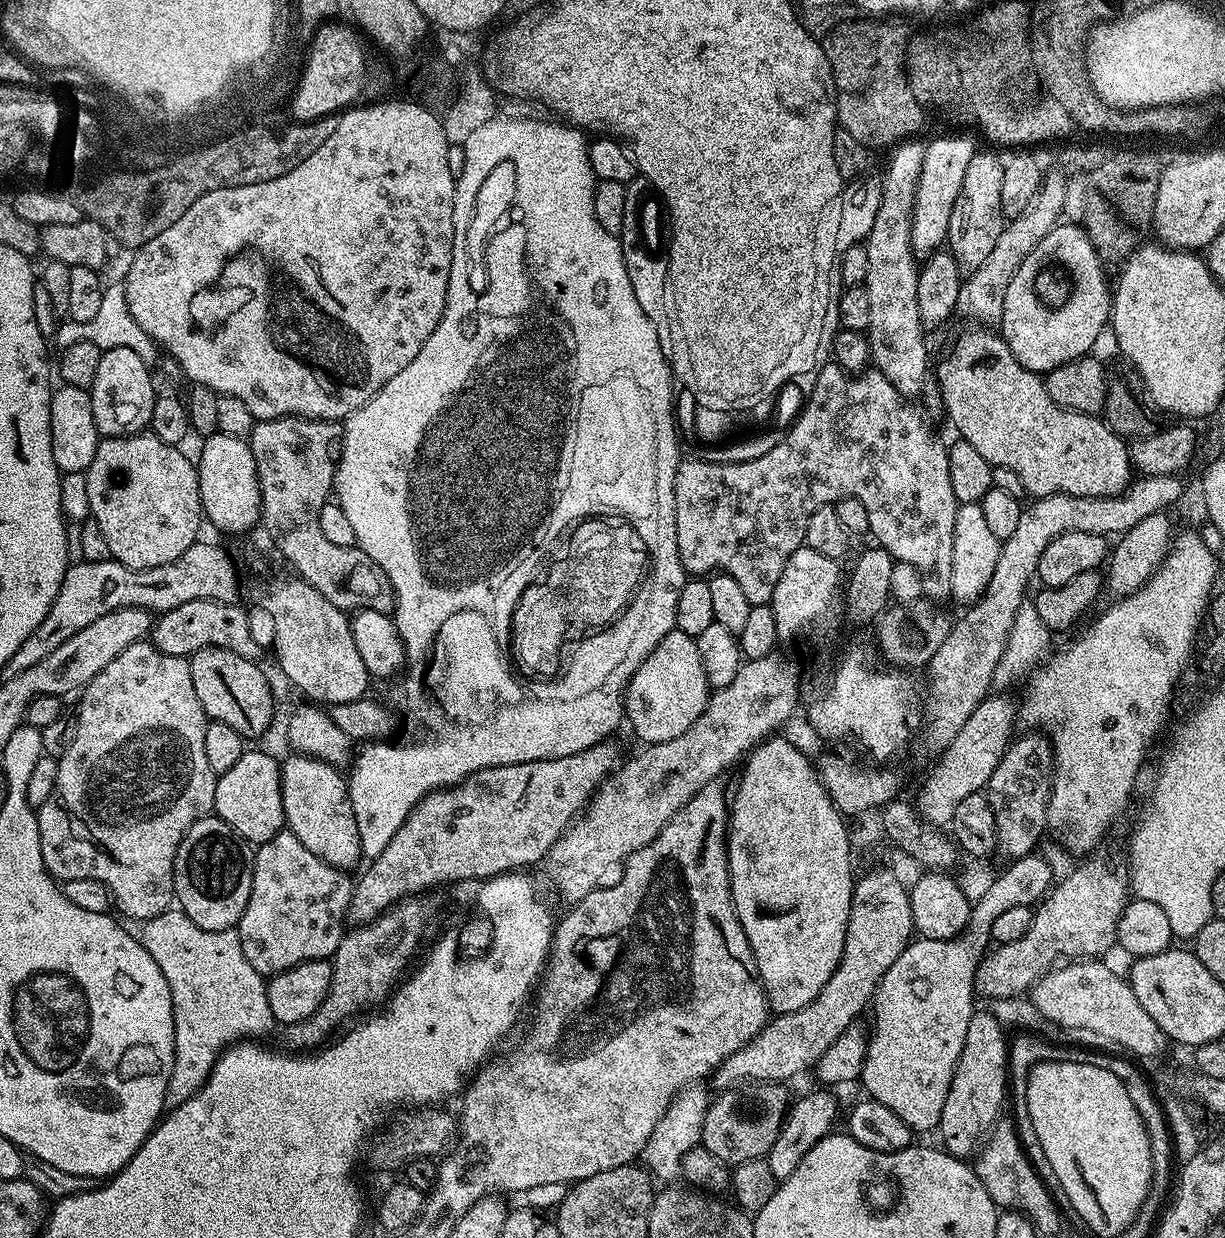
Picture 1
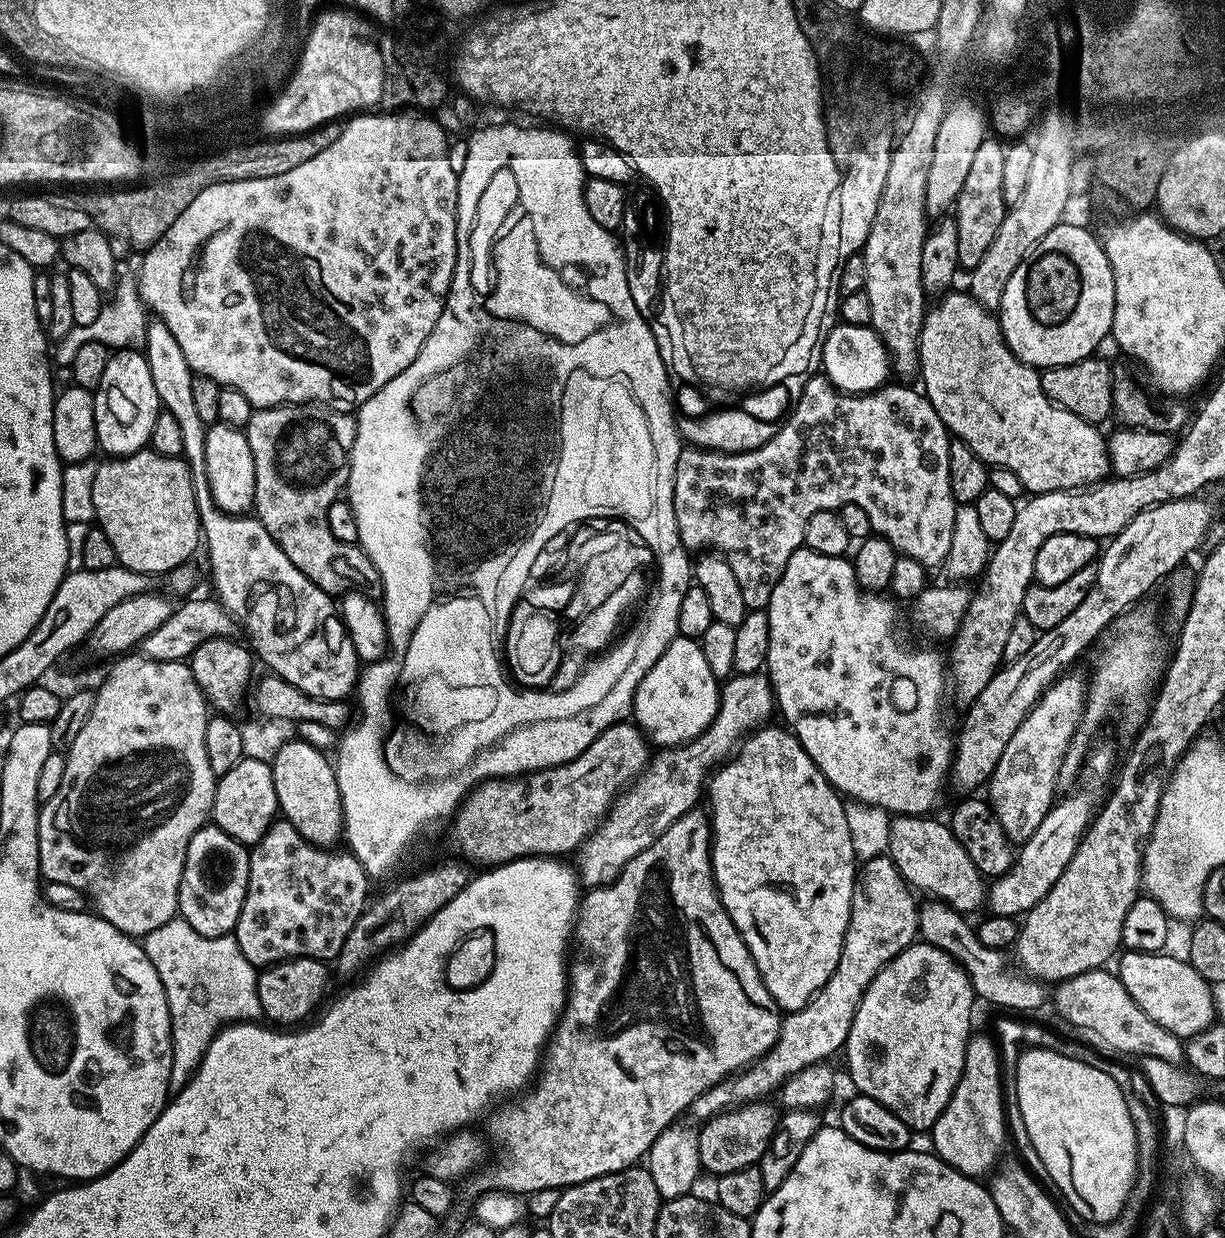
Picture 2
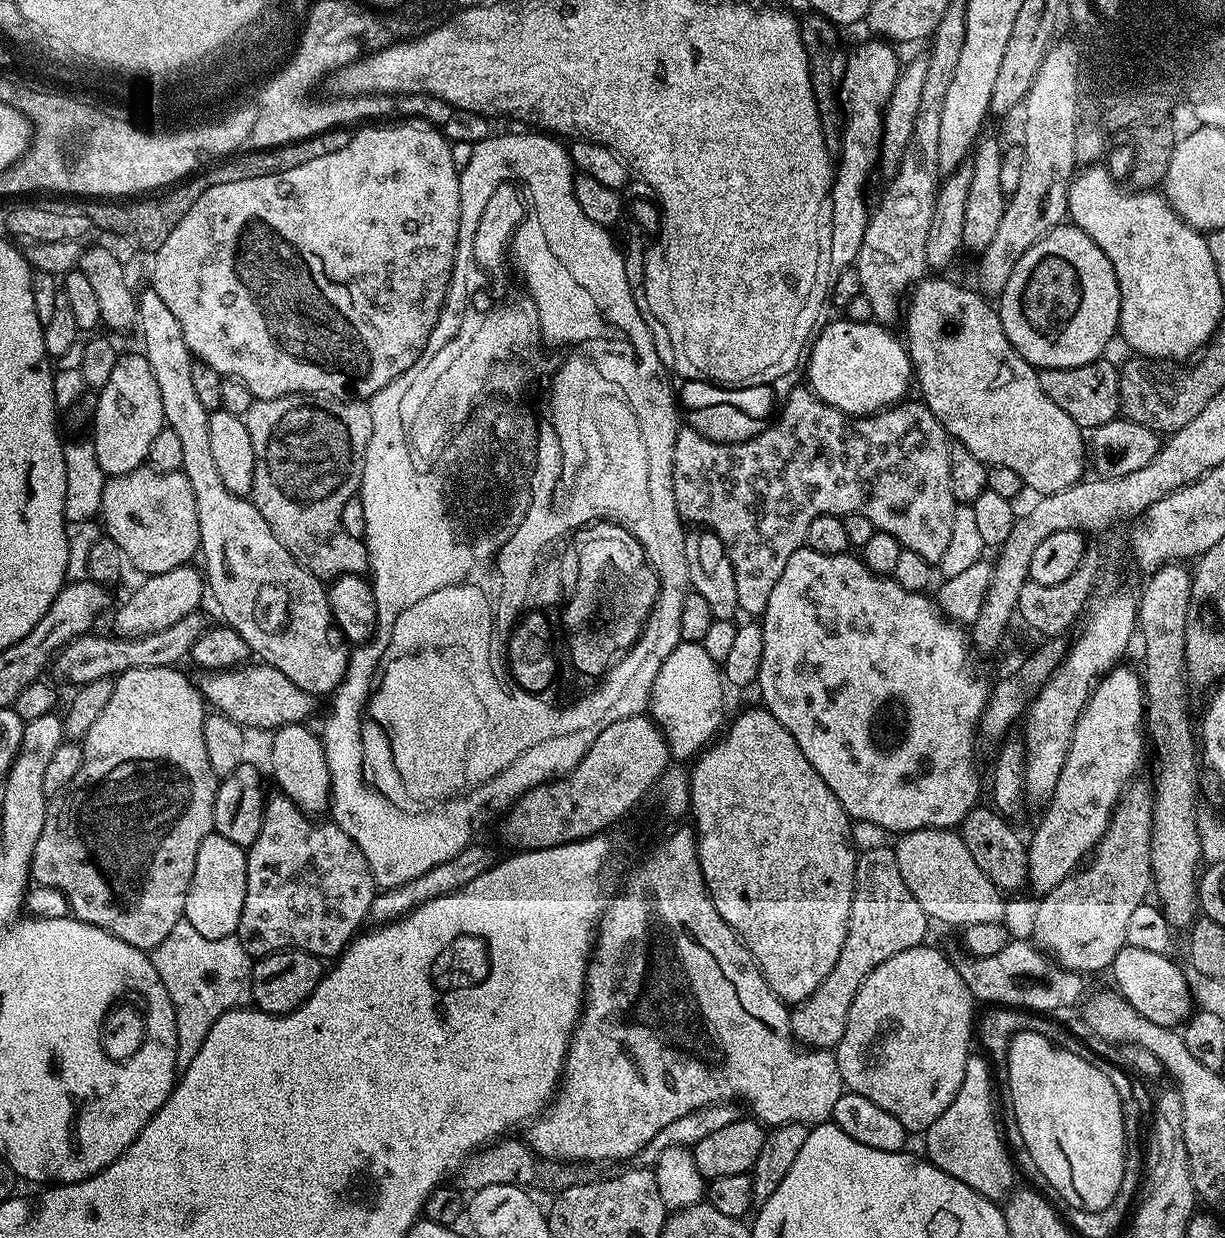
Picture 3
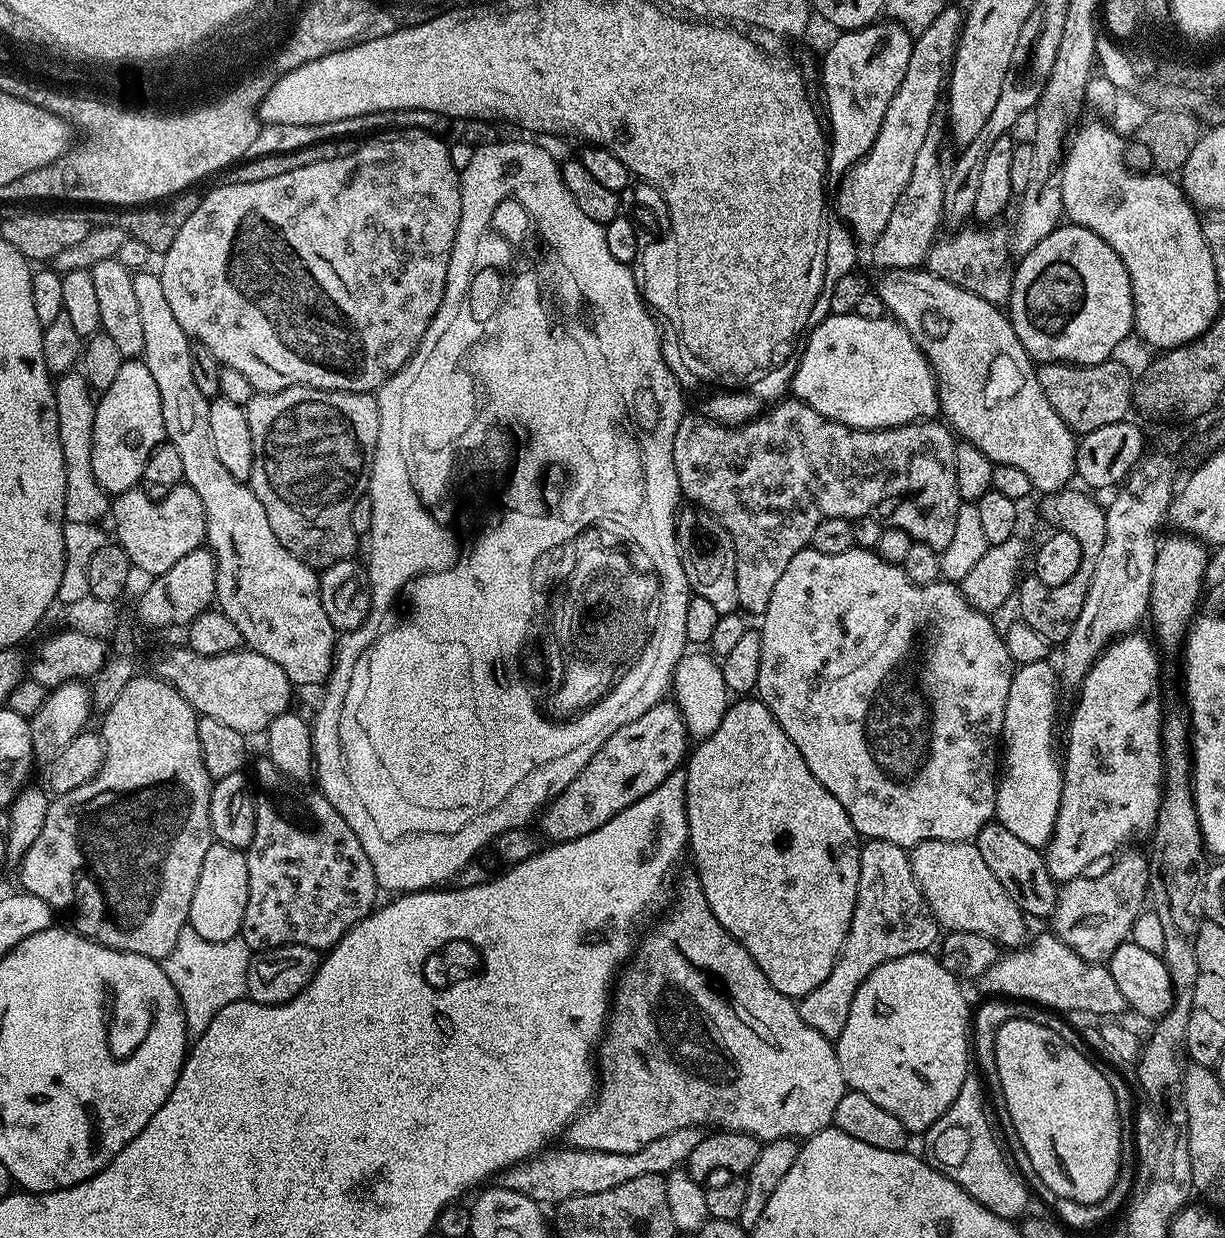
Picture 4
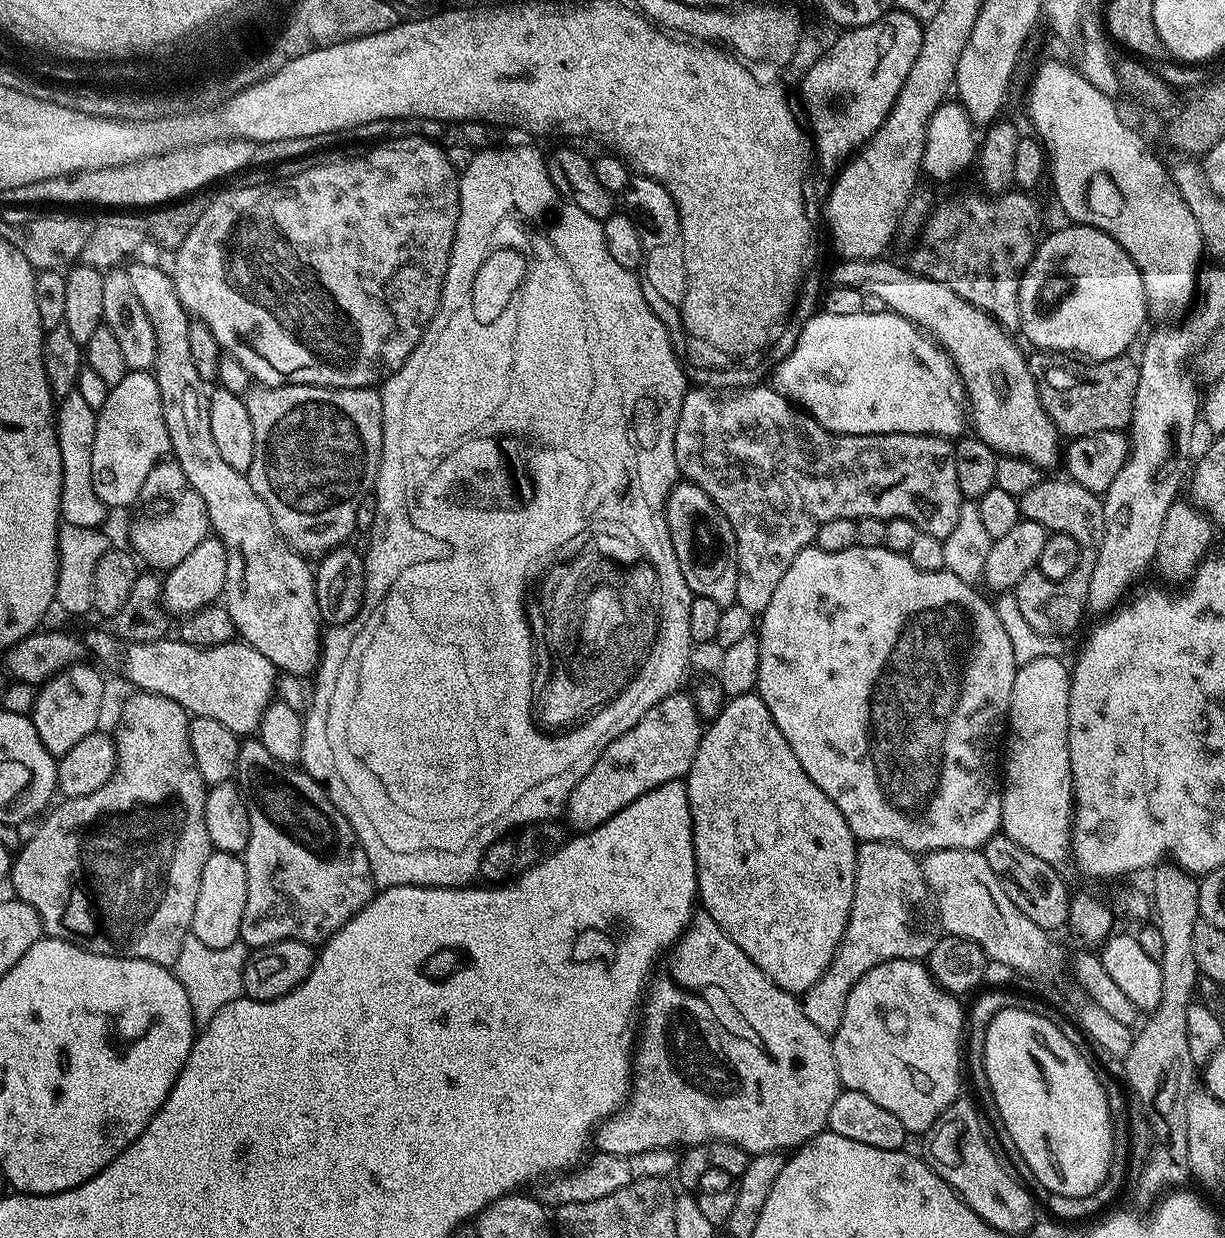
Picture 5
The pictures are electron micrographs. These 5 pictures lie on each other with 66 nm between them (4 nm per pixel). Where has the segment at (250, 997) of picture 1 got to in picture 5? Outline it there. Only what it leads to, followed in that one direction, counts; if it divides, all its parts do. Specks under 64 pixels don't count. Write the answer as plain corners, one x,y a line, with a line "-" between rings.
191,934
182,942
174,971
178,982
182,982
182,990
186,990
186,998
190,998
192,1016
197,1025
208,1024
222,1006
244,996
244,967
249,951
248,945
243,942
221,948
206,946
206,942
198,942
198,938

